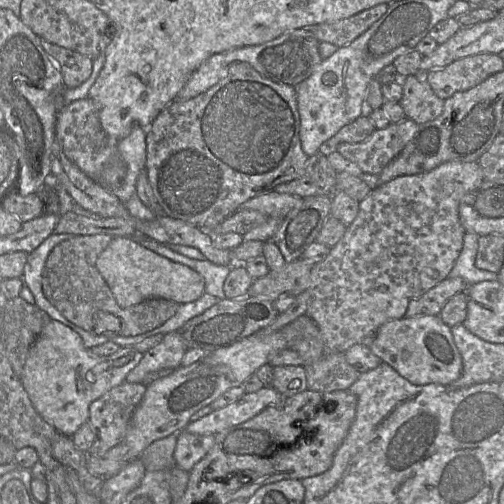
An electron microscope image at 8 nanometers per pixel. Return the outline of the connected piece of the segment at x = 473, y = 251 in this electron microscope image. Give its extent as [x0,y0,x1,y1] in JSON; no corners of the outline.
[448,233,498,286]

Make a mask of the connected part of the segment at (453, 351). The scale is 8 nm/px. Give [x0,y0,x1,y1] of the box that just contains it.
[370,315,462,385]

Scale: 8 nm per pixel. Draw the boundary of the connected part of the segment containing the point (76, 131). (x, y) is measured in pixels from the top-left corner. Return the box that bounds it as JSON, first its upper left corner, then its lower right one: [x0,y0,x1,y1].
[56,97,125,188]

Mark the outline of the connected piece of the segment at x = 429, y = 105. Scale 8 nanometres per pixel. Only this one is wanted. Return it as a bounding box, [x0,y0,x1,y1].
[398,73,444,125]

